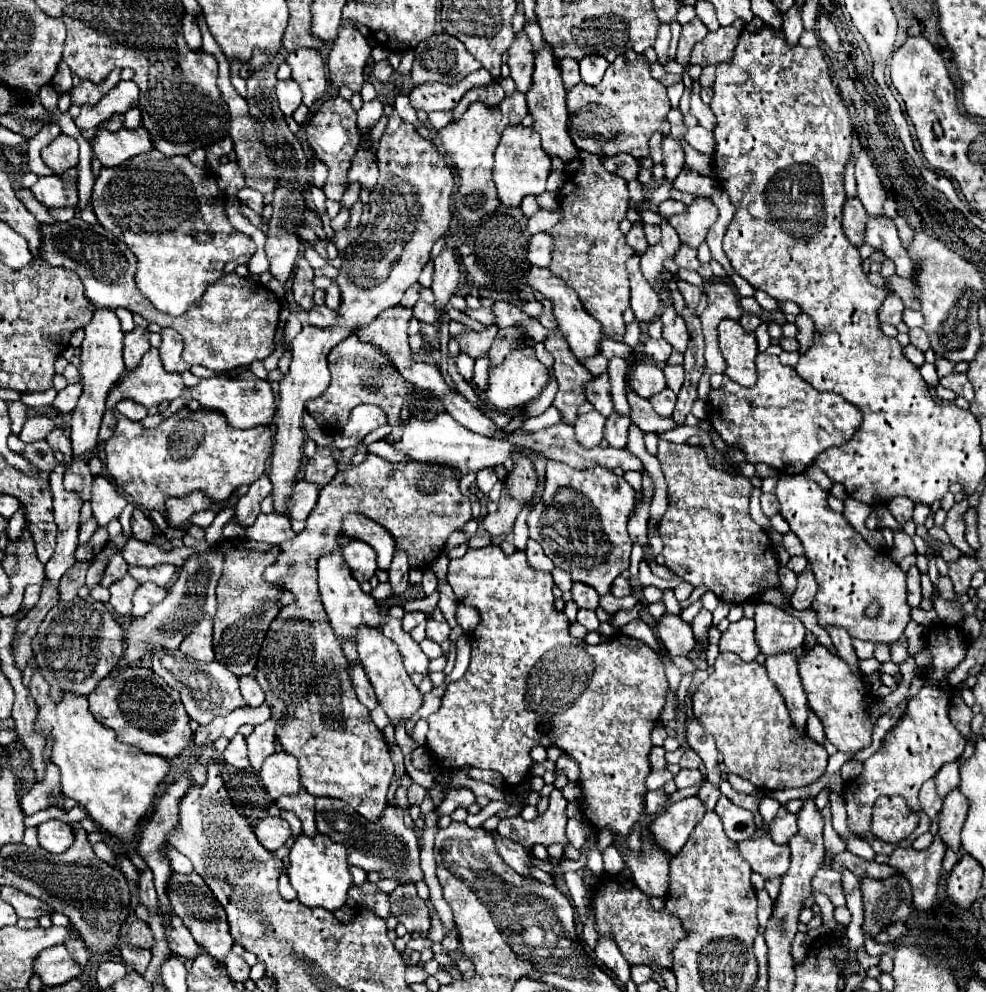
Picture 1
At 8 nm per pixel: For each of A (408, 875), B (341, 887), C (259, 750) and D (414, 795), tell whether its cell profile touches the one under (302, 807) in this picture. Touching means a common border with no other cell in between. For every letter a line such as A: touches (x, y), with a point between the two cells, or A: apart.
A: touches (314, 815)
B: touches (309, 835)
C: apart
D: apart

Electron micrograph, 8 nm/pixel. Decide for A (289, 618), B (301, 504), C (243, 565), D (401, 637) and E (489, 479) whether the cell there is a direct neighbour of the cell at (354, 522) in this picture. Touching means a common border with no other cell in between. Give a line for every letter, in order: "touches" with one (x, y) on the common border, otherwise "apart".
A: touches (374, 521)
B: apart
C: apart
D: apart
E: apart

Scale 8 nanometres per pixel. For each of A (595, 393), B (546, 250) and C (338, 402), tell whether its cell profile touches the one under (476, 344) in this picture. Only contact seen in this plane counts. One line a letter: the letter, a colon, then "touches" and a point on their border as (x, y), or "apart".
A: apart
B: apart
C: apart

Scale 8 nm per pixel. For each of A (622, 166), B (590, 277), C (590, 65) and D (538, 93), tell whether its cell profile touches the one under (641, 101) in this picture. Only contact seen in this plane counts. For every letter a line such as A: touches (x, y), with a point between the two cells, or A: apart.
A: touches (619, 153)
B: touches (590, 151)
C: touches (599, 81)
D: touches (568, 123)

